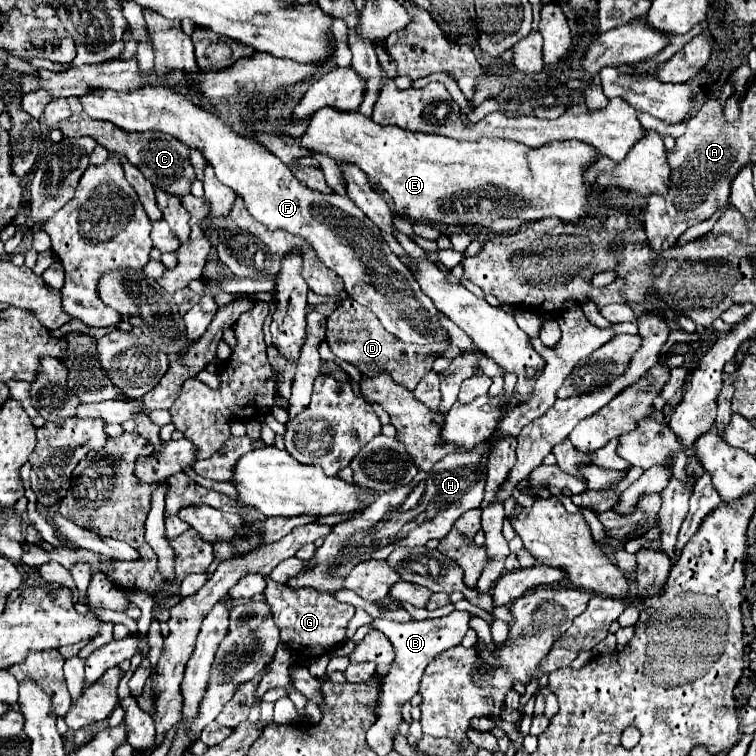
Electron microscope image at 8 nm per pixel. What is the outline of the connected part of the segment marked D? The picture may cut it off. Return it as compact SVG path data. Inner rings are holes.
M346 299L344 303L338 305L338 309L328 317L328 329L326 329L326 343L330 347L330 351L356 365L360 371L364 373L378 373L378 371L388 371L392 375L392 379L404 387L408 387L410 391L420 383L420 379L432 369L434 363L434 355L430 355L428 351L416 347L416 345L408 345L408 343L400 343L396 337L392 337L376 319L376 315L368 309L362 307L360 303L356 303L354 299Z

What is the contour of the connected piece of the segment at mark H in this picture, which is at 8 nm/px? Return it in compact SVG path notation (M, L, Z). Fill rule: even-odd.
M492 443L480 445L480 449L472 451L456 451L452 455L446 455L442 461L438 461L432 471L420 471L412 483L384 491L376 497L376 501L358 517L344 521L340 525L334 525L332 533L324 539L322 547L314 553L312 563L300 571L296 577L288 579L290 589L316 589L320 593L336 593L344 589L344 579L352 571L354 565L370 559L386 559L396 545L400 547L422 547L430 539L444 539L454 521L466 513L468 509L480 507L484 497L484 483L486 483L486 461L490 455ZM416 485L426 485L426 491L422 493L420 505L414 509L404 511L402 505L412 493Z

